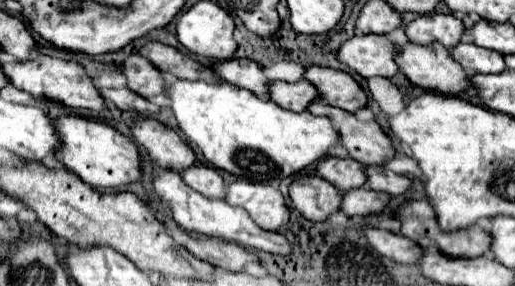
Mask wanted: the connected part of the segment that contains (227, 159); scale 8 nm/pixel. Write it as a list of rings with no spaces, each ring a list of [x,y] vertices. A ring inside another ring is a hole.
[[[175,79],[167,87],[167,97],[171,99],[171,109],[175,113],[179,129],[181,129],[183,137],[189,141],[189,145],[197,147],[197,151],[201,155],[205,155],[205,159],[209,163],[213,163],[217,169],[245,177],[247,181],[269,183],[277,177],[279,179],[291,177],[291,175],[307,169],[309,165],[317,163],[325,155],[329,155],[331,147],[339,141],[337,129],[331,125],[331,121],[327,117],[315,117],[309,111],[303,111],[303,113],[287,111],[271,99],[257,97],[255,93],[233,87],[229,83],[209,85],[205,81]]]

